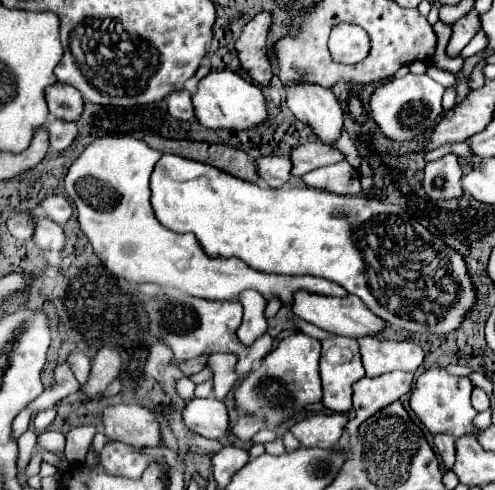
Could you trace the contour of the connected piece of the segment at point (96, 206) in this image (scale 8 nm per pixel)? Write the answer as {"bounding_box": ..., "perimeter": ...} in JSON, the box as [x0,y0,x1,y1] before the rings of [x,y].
{"bounding_box":[65,137,347,307],"perimeter":[[[101,137],[87,145],[87,149],[75,159],[71,165],[71,171],[65,179],[67,195],[75,201],[79,209],[79,225],[81,231],[89,237],[89,243],[93,245],[95,255],[103,261],[103,265],[117,277],[129,279],[131,283],[157,283],[163,287],[175,287],[181,289],[187,295],[201,297],[201,299],[217,299],[217,301],[235,301],[239,299],[241,291],[255,289],[259,291],[267,301],[279,299],[281,305],[293,307],[293,295],[295,291],[303,289],[315,295],[327,295],[327,297],[345,297],[347,291],[327,279],[321,277],[285,277],[285,275],[265,275],[261,271],[255,271],[247,267],[237,257],[209,257],[203,247],[199,245],[197,237],[193,233],[175,233],[167,227],[163,227],[149,203],[149,175],[159,161],[161,151],[151,149],[145,141],[139,141],[135,137]]]}

